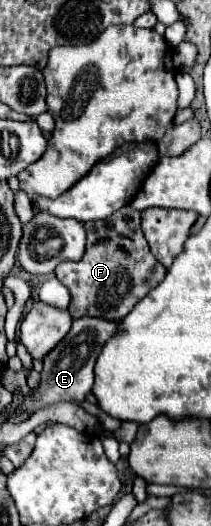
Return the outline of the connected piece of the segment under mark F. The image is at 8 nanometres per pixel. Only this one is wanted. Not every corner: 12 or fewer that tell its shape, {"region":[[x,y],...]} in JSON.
{"region":[[140,211],[84,223],[80,261],[56,277],[72,319],[120,321],[156,287]]}

